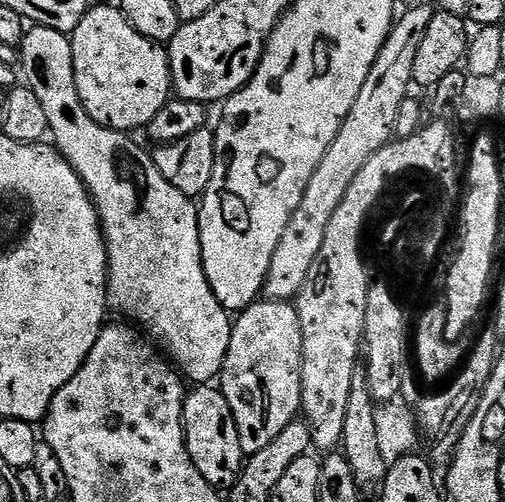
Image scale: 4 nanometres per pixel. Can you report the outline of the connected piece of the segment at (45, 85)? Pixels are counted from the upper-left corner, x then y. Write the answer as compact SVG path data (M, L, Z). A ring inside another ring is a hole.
M32 26L25 33L22 44L18 48L18 62L21 67L24 65L23 81L34 92L34 96L38 96L38 100L42 100L42 108L46 112L46 120L48 121L48 133L55 149L59 150L62 157L72 165L74 172L78 172L78 176L84 181L84 187L92 195L92 203L95 204L100 217L100 228L104 231L104 242L108 246L108 306L111 309L116 309L120 314L125 314L128 317L125 319L129 323L139 324L143 333L171 359L177 371L189 383L215 383L220 377L220 370L226 360L226 352L230 348L233 319L230 317L229 311L225 310L223 304L218 300L218 296L214 296L204 271L202 248L200 247L200 215L197 203L193 199L187 198L182 192L178 192L178 188L174 188L174 184L170 184L170 180L166 180L166 176L162 176L162 172L158 172L158 168L152 162L151 153L147 149L144 151L132 139L135 137L129 136L122 130L111 130L109 126L99 126L90 116L90 112L86 112L86 108L82 104L82 96L78 96L78 84L74 80L74 52L72 51L72 39L69 35L54 32L54 28Z

